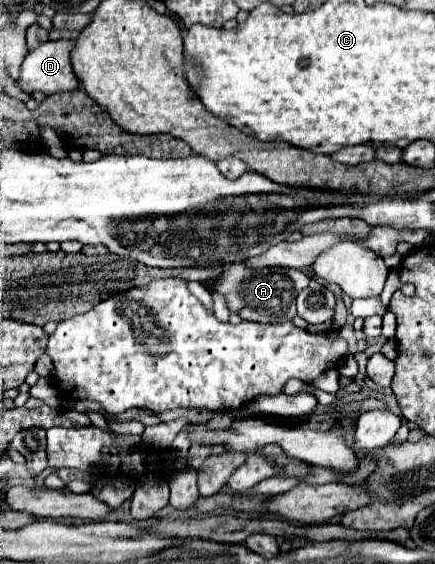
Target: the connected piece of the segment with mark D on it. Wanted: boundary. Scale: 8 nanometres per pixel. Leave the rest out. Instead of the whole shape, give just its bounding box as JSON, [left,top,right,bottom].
[17,39,79,95]

